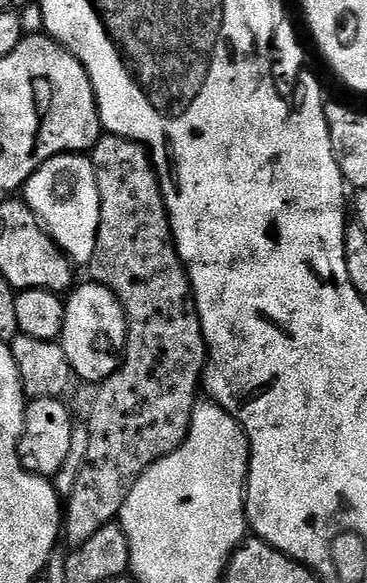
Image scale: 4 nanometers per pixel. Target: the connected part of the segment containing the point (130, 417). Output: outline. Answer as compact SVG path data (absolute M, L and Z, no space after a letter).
M103 133L89 151L100 188L100 228L96 232L96 252L88 267L89 277L106 286L120 300L126 317L126 348L116 372L97 387L90 419L84 422L88 436L86 462L80 468L75 487L64 502L62 533L67 547L84 544L100 528L111 525L121 515L122 505L136 480L165 454L176 452L190 431L192 412L206 373L206 341L186 265L180 260L170 231L166 201L145 146L131 138Z

